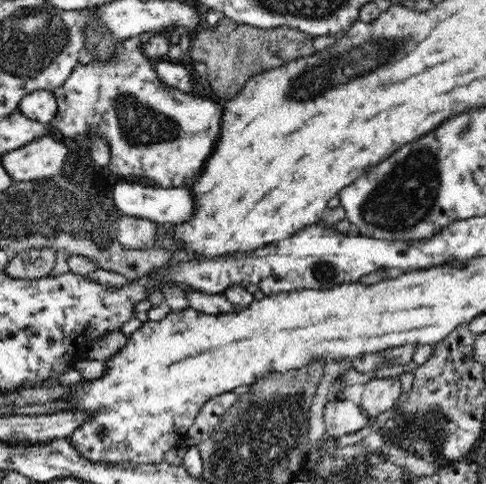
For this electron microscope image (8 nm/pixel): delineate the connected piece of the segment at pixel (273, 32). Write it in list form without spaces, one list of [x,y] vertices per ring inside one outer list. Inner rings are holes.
[[[220,16],[217,25],[203,27],[191,33],[190,52],[193,61],[206,64],[207,87],[210,97],[226,101],[241,91],[251,76],[262,71],[279,67],[293,59],[313,55],[314,38],[309,34],[293,30],[287,26],[261,29],[250,25],[235,23],[227,16]]]

